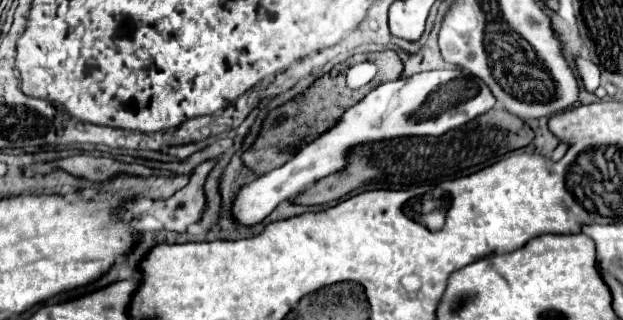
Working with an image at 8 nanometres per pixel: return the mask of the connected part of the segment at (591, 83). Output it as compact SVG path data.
M580 55L576 59L576 71L578 71L578 75L580 75L582 83L584 83L584 89L590 91L590 93L594 93L598 89L598 83L600 83L600 71L598 71L598 67L590 59L586 59L584 55Z

